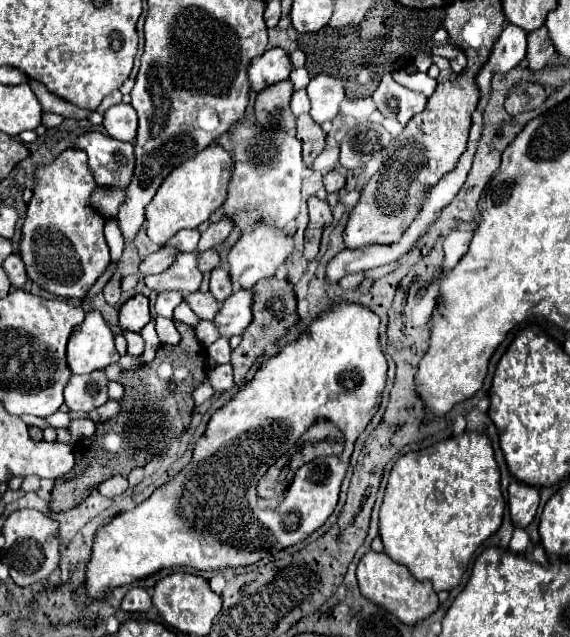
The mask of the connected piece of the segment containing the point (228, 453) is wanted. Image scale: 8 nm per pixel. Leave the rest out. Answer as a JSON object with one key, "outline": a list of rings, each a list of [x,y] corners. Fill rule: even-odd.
{"outline":[[[340,302],[320,314],[310,328],[298,336],[298,340],[284,346],[276,356],[264,360],[256,376],[240,388],[230,402],[212,414],[204,436],[194,444],[192,462],[134,510],[126,510],[110,524],[98,528],[94,536],[92,560],[86,570],[86,584],[78,588],[78,598],[102,598],[112,588],[132,584],[134,580],[146,578],[160,568],[190,566],[196,570],[220,570],[250,566],[264,556],[302,542],[316,528],[320,528],[338,504],[340,486],[350,464],[354,442],[370,424],[376,412],[378,394],[382,394],[386,384],[388,364],[380,350],[378,326],[380,318],[368,306]],[[316,418],[328,418],[340,426],[346,436],[344,452],[340,456],[326,456],[312,462],[310,488],[306,488],[302,496],[296,496],[296,504],[260,510],[256,506],[258,480],[264,476],[268,466],[278,460],[278,456],[286,454],[294,446],[296,438],[300,438]]]}

